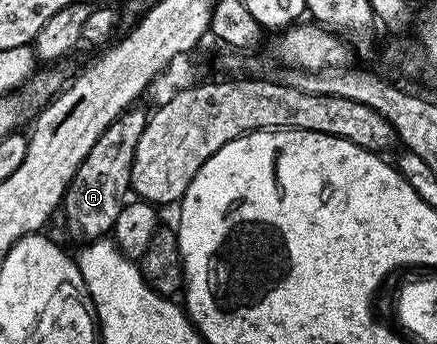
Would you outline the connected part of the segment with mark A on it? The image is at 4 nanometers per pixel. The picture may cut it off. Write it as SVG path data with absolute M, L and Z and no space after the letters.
M137 109L124 110L106 128L103 136L95 140L95 148L87 152L83 164L79 164L71 184L65 189L63 199L65 226L75 237L85 238L81 240L106 237L112 231L122 205L130 193L129 177L133 167L135 148L139 144L139 136L143 136L143 128L149 122L149 114Z

